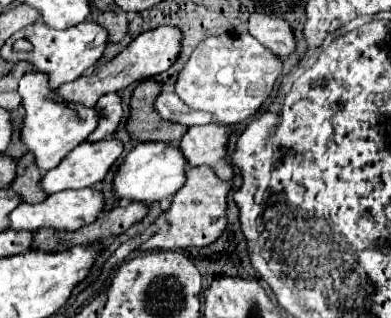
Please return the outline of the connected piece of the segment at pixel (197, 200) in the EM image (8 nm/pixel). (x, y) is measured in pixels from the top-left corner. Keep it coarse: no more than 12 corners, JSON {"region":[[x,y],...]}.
{"region":[[189,168],[167,230],[139,250],[209,246],[227,224],[231,182]]}

